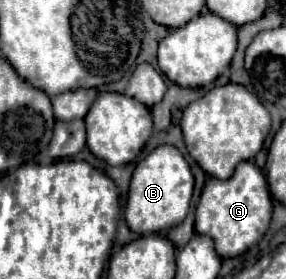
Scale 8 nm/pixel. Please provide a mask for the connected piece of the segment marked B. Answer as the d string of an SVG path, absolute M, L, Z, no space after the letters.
M174 145L156 147L134 169L128 203L124 211L128 227L142 235L166 233L170 227L184 221L192 201L192 191L194 191L194 177L182 153Z

